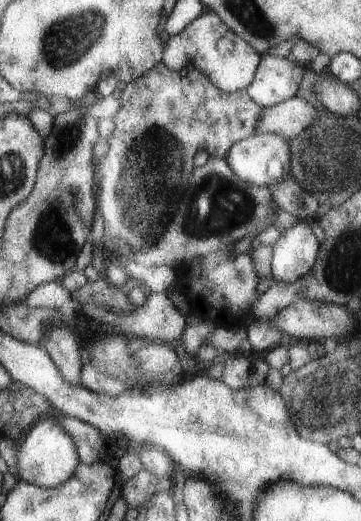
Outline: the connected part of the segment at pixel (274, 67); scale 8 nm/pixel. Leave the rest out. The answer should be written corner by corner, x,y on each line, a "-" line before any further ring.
275,55
260,57
251,82
244,88
262,109
296,96
304,66

